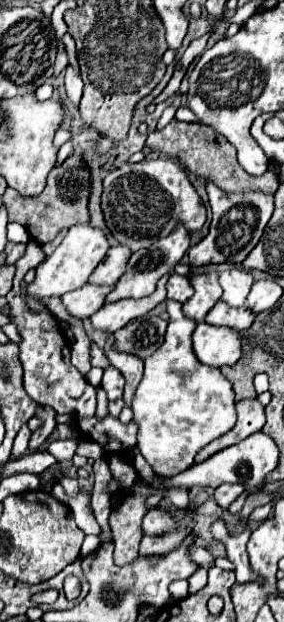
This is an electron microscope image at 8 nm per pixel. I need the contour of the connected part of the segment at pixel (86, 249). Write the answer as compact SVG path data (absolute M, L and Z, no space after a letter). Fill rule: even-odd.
M74 225L68 229L64 241L54 251L52 257L46 257L44 263L36 269L36 279L32 285L28 285L28 295L34 295L38 301L50 295L64 295L68 291L74 291L88 283L88 277L98 267L98 263L104 259L106 251L110 249L106 241L106 233L102 229L96 229L92 225Z

